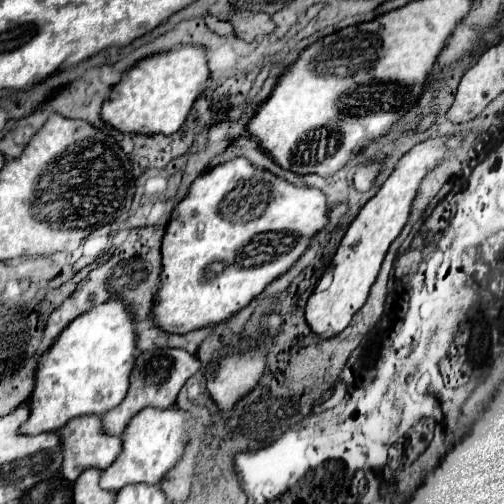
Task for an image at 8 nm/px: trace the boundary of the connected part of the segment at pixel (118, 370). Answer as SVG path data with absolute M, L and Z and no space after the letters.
M105 302L75 318L37 362L35 388L29 398L31 414L19 428L21 434L55 432L71 418L83 414L103 416L127 394L129 374L135 364L133 312L125 302Z

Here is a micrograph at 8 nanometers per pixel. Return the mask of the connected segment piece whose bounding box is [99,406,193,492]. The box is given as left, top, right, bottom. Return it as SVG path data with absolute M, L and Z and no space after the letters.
M145 408L139 414L135 414L127 428L121 434L123 440L123 450L117 456L117 460L103 470L101 474L101 488L109 492L117 492L119 488L127 484L159 484L161 478L177 464L177 460L183 454L185 438L187 432L193 428L193 420L189 418L187 412L179 408L167 408L167 410L157 410L157 408Z

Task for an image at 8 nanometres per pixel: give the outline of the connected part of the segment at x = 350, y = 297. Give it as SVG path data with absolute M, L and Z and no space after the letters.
M431 138L427 142L417 144L407 156L403 156L399 160L397 168L385 180L385 184L379 188L379 192L363 206L363 210L351 222L347 234L343 236L341 246L339 246L339 250L331 262L331 266L327 268L327 272L331 272L331 276L333 276L331 286L323 292L315 290L309 298L311 302L305 308L305 320L307 320L313 334L327 340L327 338L341 334L349 326L353 314L367 300L369 288L379 274L379 268L381 268L383 256L387 254L389 244L399 236L399 232L403 230L403 226L409 218L411 202L417 194L417 188L419 188L423 176L429 170L433 170L435 164L447 152L453 152L459 146L461 146L461 138Z

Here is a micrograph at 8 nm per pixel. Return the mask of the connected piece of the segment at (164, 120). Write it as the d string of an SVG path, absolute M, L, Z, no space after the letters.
M181 46L179 50L147 56L125 70L121 80L111 88L109 98L101 106L101 120L123 134L133 132L169 136L183 126L207 78L207 56L199 46Z

